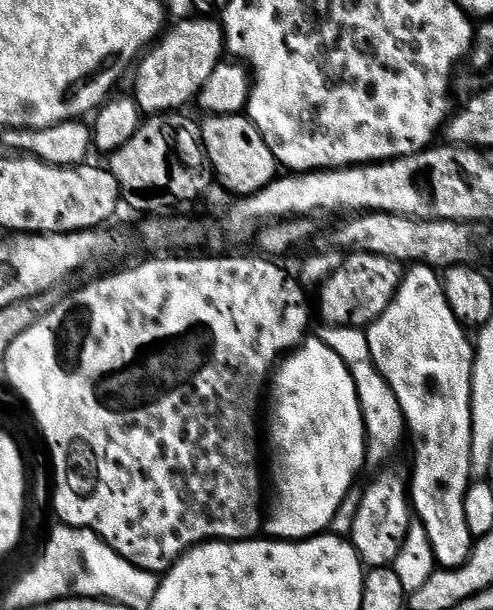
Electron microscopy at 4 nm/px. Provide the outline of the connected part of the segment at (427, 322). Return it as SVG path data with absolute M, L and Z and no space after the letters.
M410 264L404 270L401 278L401 285L397 289L395 299L391 299L391 303L387 307L387 311L383 311L383 315L379 315L379 319L375 319L367 326L369 335L369 346L371 347L371 359L375 363L375 367L383 375L383 379L387 379L387 383L391 387L391 391L395 391L395 399L399 399L399 407L405 416L405 424L407 426L408 440L413 440L413 469L411 465L411 509L414 514L419 516L419 523L424 526L427 531L427 537L431 539L431 551L435 555L438 566L443 569L458 569L459 566L471 555L473 550L473 542L475 540L473 532L467 527L467 511L463 511L463 503L465 496L471 484L471 423L473 416L471 415L471 399L473 398L473 359L475 356L475 345L468 337L466 326L461 324L461 320L455 315L455 311L451 311L451 307L447 303L447 295L445 294L445 283L442 274L434 269L431 265Z

